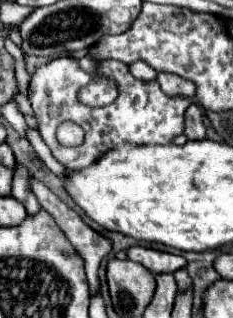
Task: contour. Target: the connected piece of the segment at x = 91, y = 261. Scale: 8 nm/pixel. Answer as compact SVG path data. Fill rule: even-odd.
M33 179L31 187L33 187L33 193L37 195L41 207L47 209L55 217L55 221L63 229L65 237L73 243L73 247L77 249L77 253L83 257L83 261L85 261L85 273L87 273L87 281L89 281L89 289L91 289L91 295L93 295L99 289L97 269L99 269L101 259L111 253L111 241L107 237L103 237L101 233L97 233L95 229L91 229L79 217L77 211L69 209L41 181Z

